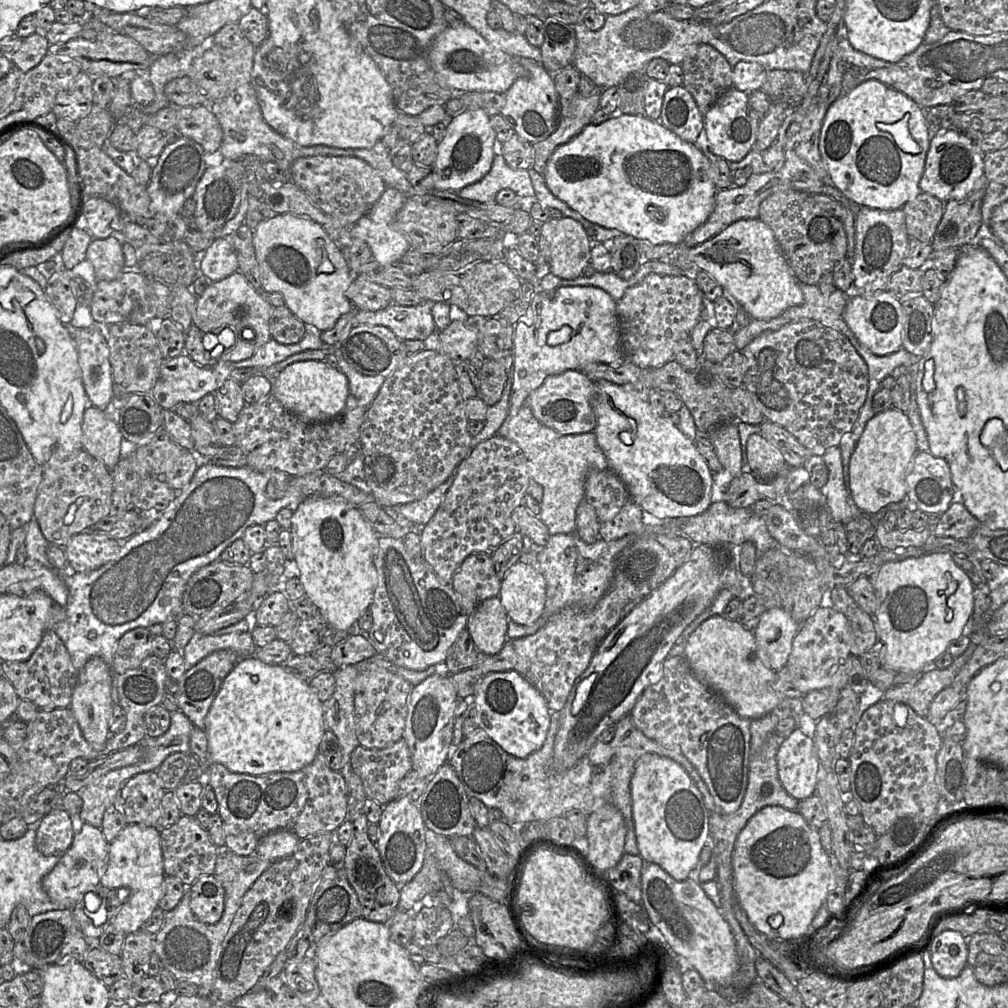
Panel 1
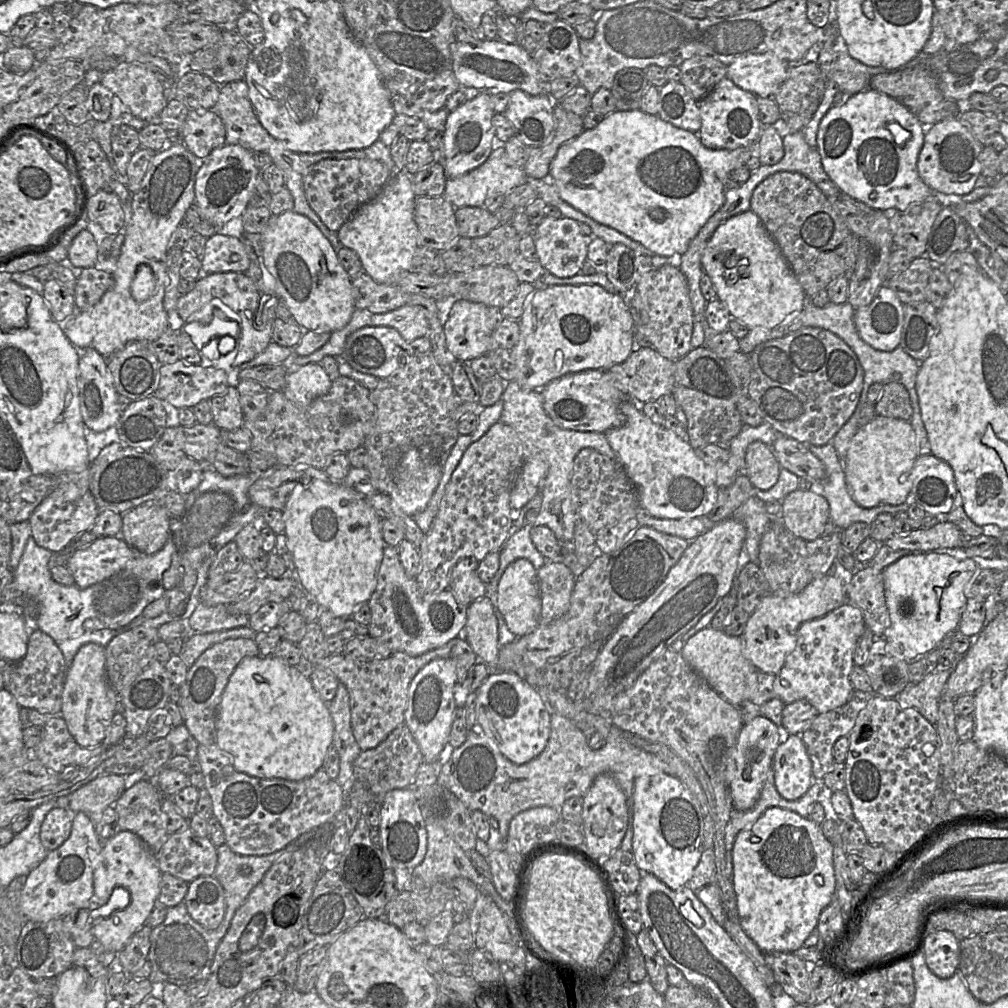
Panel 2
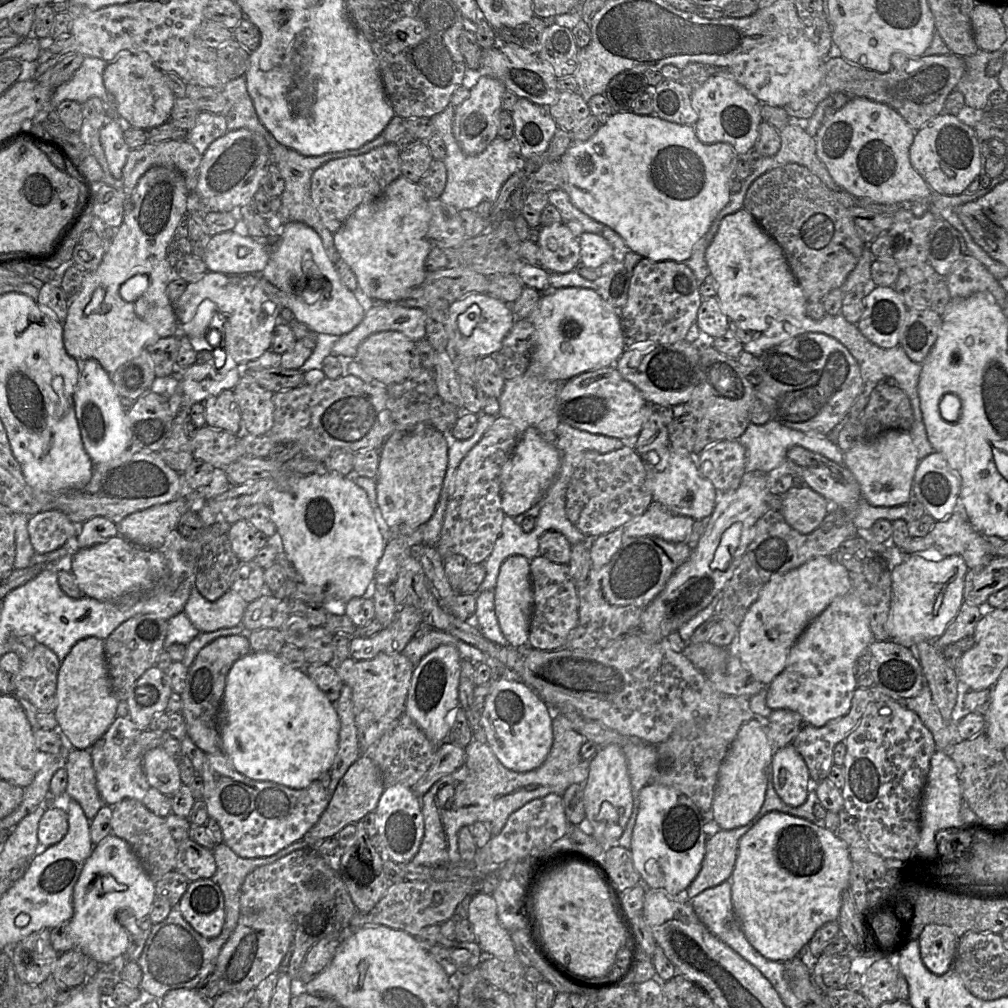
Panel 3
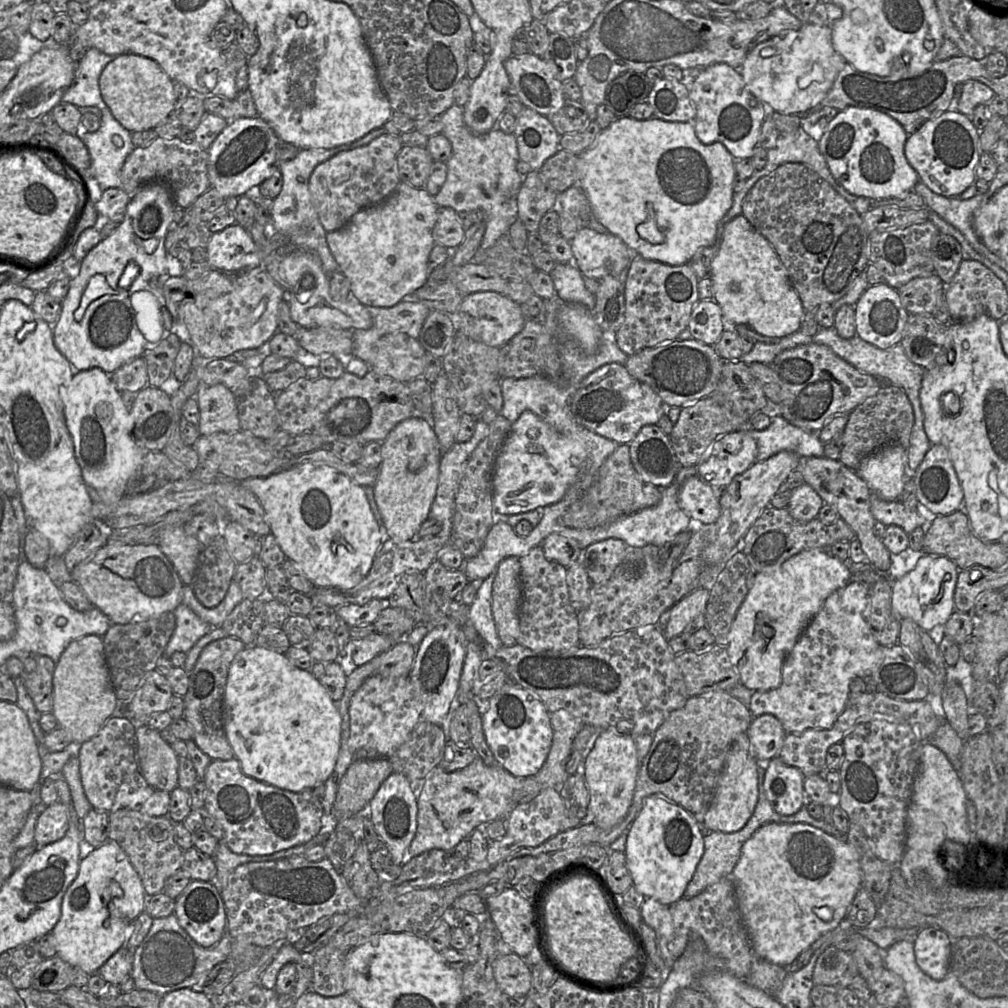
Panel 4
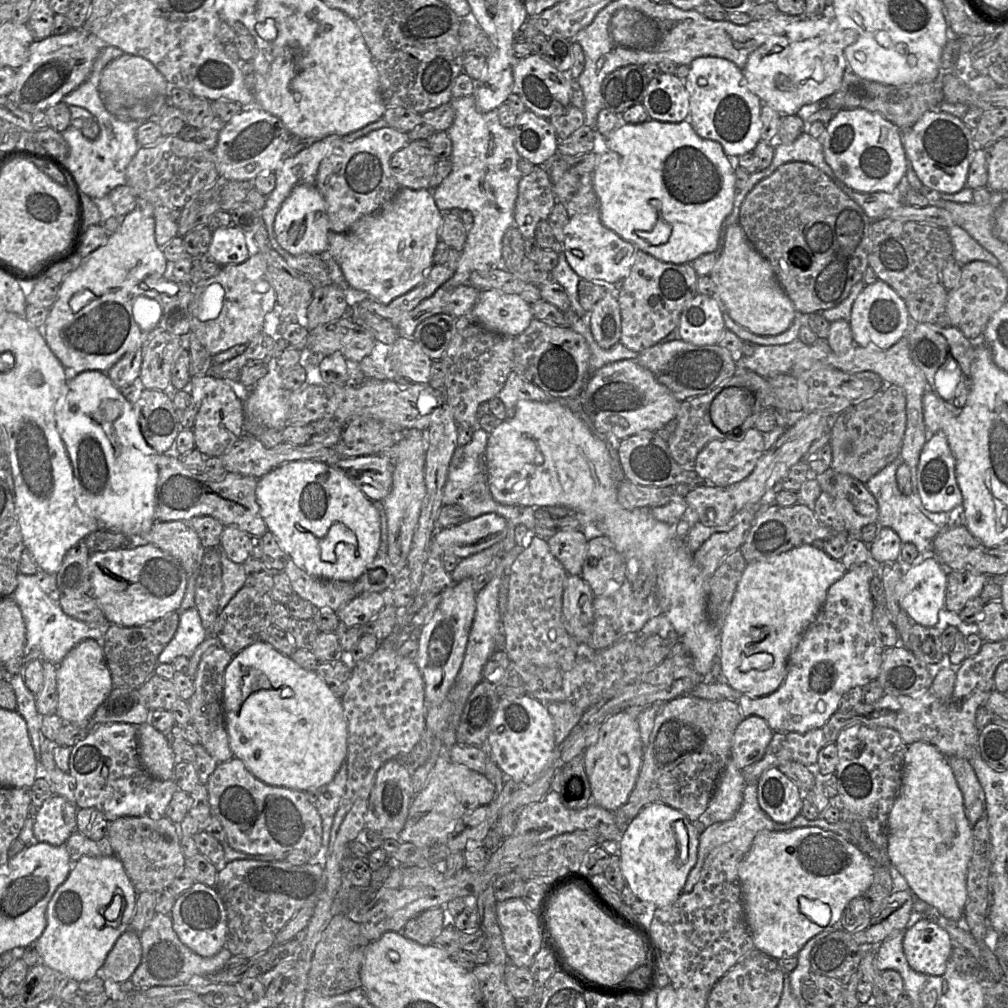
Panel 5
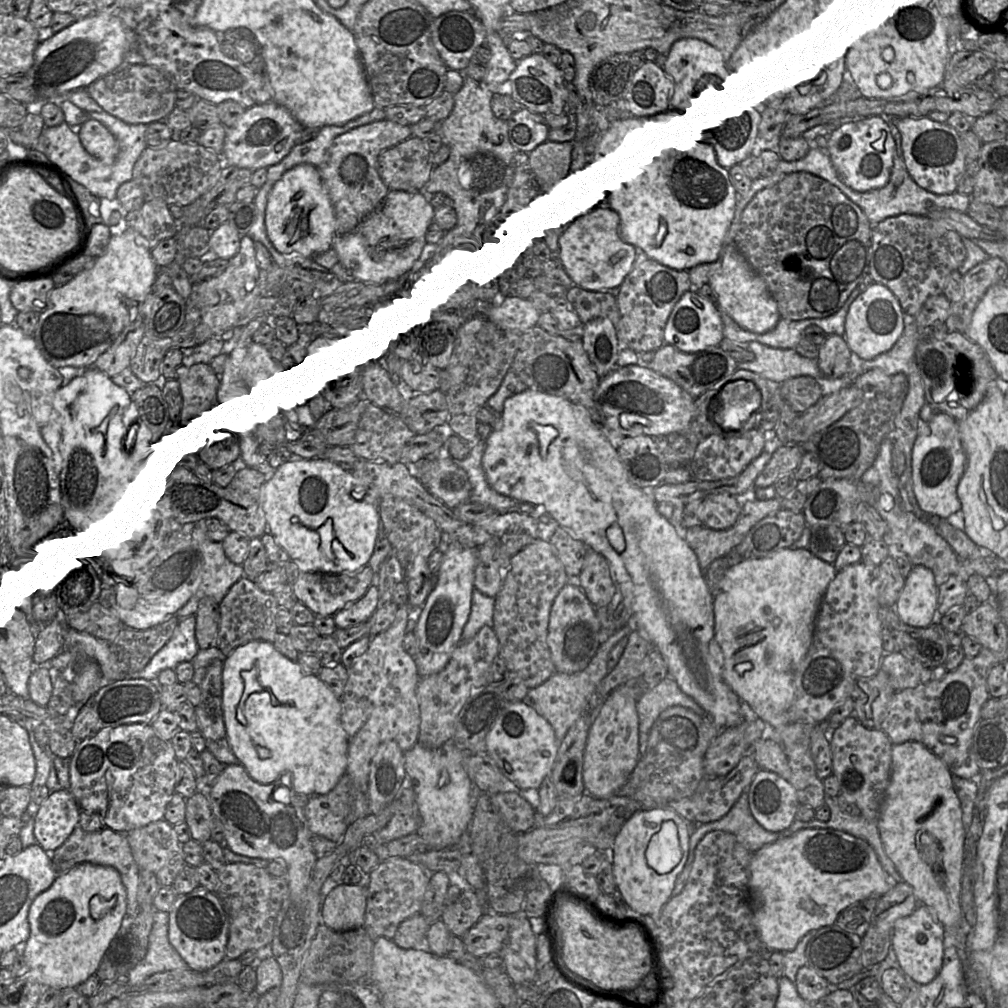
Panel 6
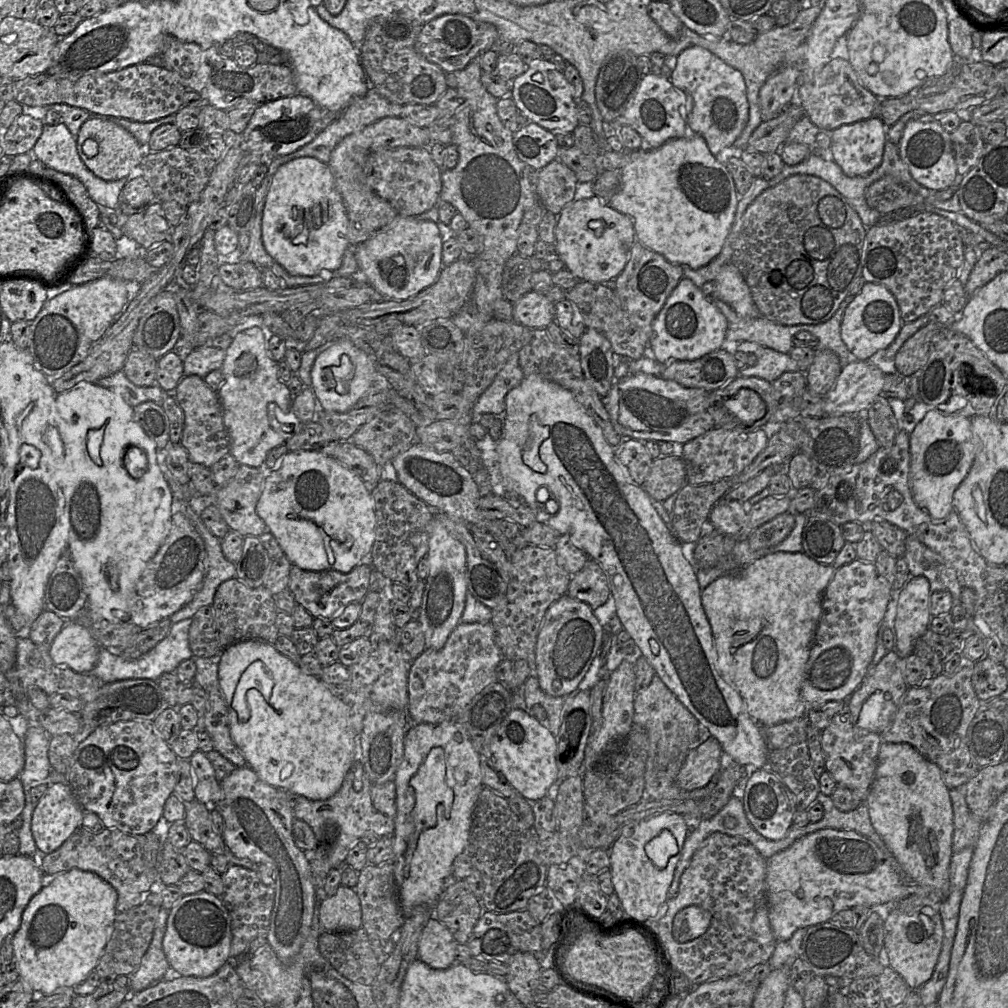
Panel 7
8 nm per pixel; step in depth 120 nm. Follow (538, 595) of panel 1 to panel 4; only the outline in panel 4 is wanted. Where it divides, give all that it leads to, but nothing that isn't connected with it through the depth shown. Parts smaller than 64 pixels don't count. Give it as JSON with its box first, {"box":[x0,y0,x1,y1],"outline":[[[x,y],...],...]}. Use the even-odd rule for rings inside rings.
{"box":[492,557,521,646],"outline":[[[516,557],[503,559],[496,568],[493,582],[492,613],[502,645],[514,646],[519,635],[521,601],[520,561]]]}

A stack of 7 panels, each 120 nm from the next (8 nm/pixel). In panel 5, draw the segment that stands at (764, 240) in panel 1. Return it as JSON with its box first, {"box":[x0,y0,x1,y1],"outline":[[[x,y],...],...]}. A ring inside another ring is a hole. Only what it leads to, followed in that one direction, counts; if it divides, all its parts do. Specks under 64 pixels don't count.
{"box":[709,223,797,334],"outline":[[[738,223],[727,228],[723,251],[709,277],[718,294],[719,305],[725,307],[734,321],[754,334],[781,334],[790,327],[797,314],[770,263],[751,245]]]}

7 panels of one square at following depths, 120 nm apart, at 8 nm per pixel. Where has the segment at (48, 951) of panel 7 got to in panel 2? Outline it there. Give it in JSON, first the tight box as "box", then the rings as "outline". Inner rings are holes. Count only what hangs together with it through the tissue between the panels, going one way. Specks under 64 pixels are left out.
{"box":[91,830,161,953],"outline":[[[122,830],[103,843],[101,863],[93,873],[94,894],[91,901],[102,906],[108,902],[115,888],[122,887],[129,892],[129,903],[124,908],[107,918],[93,921],[94,938],[101,942],[106,951],[119,953],[133,934],[146,925],[147,918],[158,903],[161,875],[156,854],[135,833]]]}

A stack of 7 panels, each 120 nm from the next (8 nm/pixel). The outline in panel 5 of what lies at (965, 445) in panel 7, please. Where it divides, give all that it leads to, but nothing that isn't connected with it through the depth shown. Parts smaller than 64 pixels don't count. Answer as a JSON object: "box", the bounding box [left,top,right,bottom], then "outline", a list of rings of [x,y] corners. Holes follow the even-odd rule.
{"box":[916,431,963,513],"outline":[[[938,431],[925,443],[916,471],[917,489],[922,506],[934,513],[949,512],[963,502],[962,493],[956,481],[955,459],[942,431]]]}

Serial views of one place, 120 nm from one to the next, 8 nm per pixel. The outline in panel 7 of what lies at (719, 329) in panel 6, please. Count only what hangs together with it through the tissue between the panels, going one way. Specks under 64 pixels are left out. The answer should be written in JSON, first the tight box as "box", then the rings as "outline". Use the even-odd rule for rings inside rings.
{"box":[650,277,727,362],"outline":[[[683,277],[667,298],[652,324],[650,354],[659,362],[695,360],[726,347],[727,319],[712,301],[705,298],[701,288]]]}

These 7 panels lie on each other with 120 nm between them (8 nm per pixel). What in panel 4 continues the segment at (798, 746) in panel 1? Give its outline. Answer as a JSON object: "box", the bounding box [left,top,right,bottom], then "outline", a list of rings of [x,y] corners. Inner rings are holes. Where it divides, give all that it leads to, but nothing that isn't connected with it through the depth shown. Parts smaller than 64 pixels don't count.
{"box":[763,756,806,815],"outline":[[[778,756],[764,763],[763,787],[771,806],[780,815],[795,814],[806,804],[804,774],[798,768],[784,763]]]}

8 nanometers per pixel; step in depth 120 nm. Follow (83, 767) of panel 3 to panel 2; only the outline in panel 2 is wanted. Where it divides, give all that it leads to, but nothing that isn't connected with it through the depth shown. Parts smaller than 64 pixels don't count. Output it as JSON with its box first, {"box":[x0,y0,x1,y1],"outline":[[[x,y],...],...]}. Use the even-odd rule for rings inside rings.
{"box":[68,774,129,825],"outline":[[[117,774],[101,775],[68,795],[69,808],[74,813],[85,813],[96,825],[104,810],[113,806],[129,787],[129,777]]]}

